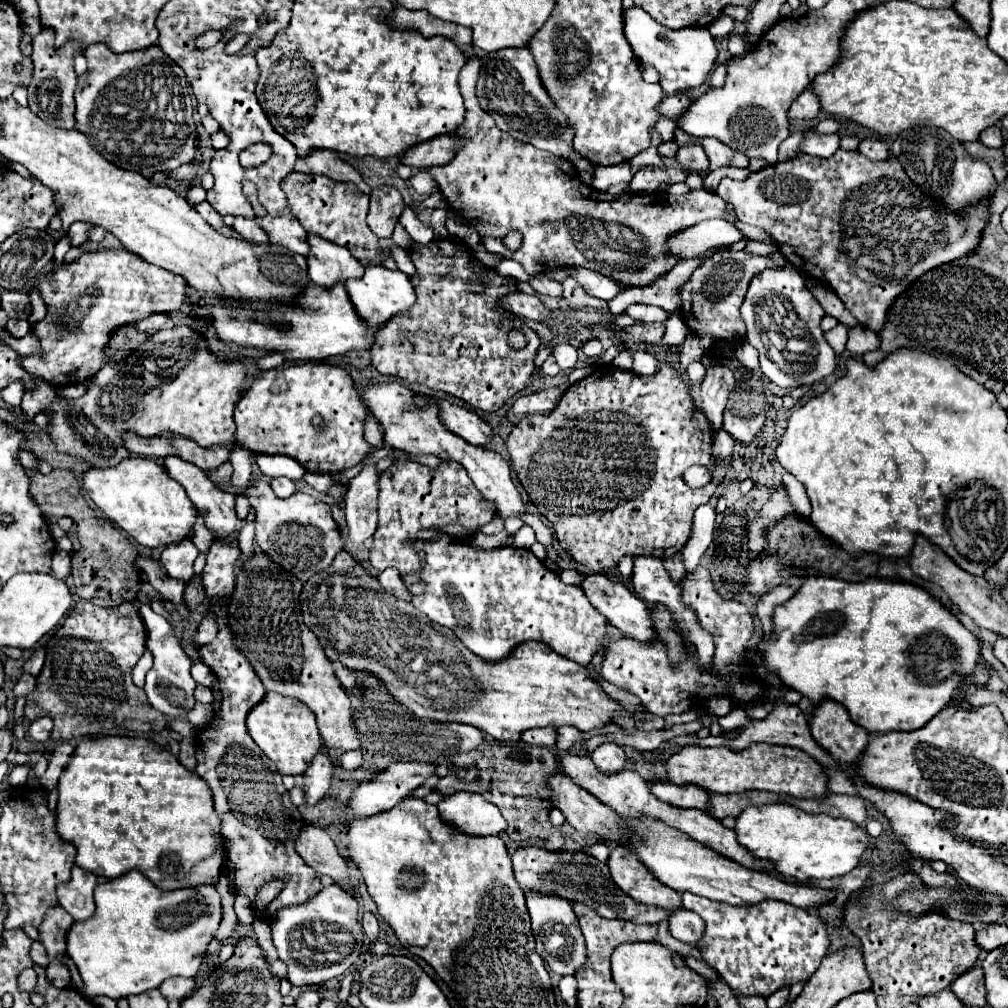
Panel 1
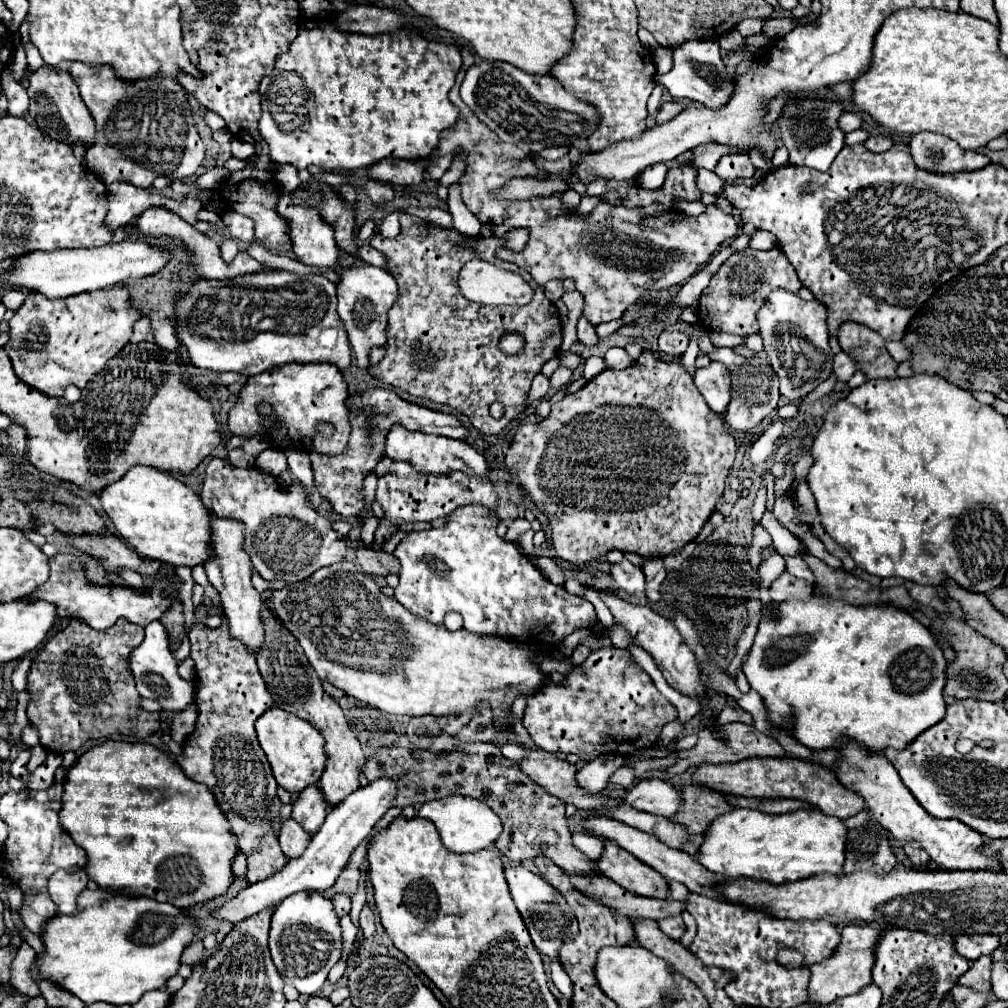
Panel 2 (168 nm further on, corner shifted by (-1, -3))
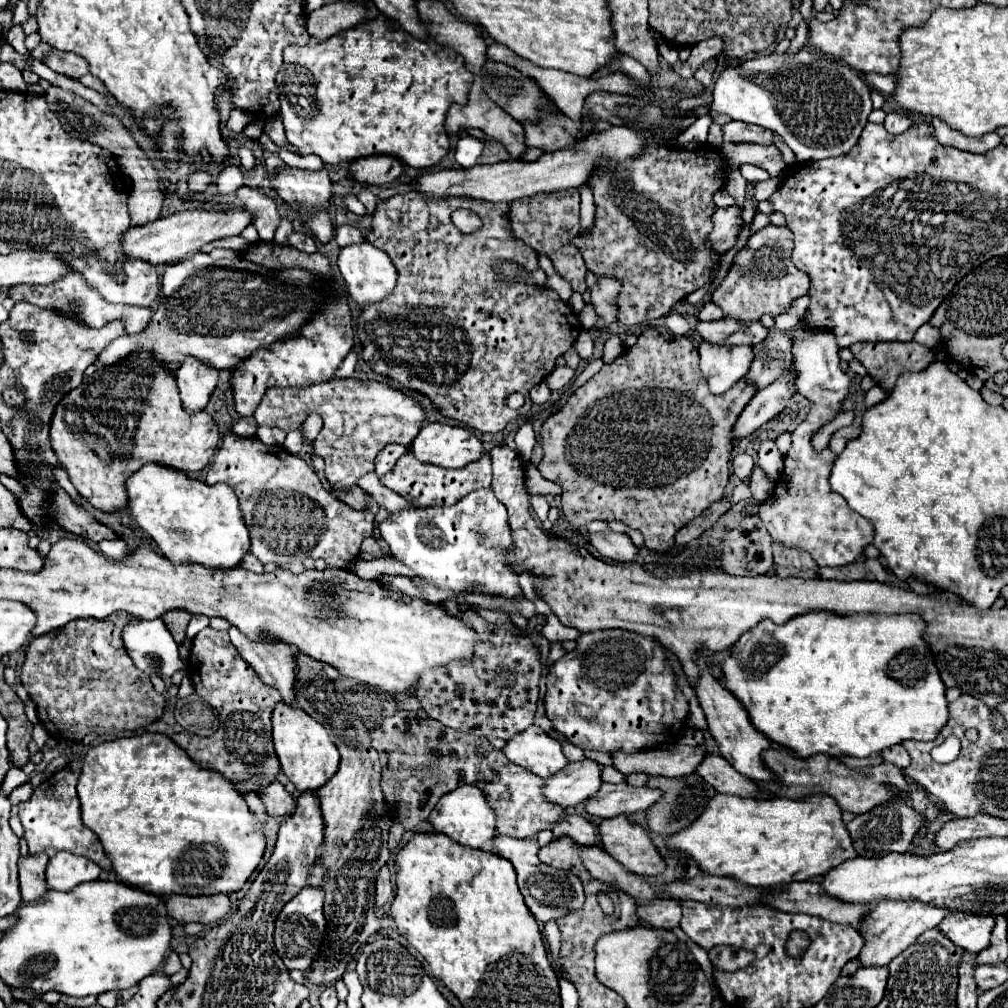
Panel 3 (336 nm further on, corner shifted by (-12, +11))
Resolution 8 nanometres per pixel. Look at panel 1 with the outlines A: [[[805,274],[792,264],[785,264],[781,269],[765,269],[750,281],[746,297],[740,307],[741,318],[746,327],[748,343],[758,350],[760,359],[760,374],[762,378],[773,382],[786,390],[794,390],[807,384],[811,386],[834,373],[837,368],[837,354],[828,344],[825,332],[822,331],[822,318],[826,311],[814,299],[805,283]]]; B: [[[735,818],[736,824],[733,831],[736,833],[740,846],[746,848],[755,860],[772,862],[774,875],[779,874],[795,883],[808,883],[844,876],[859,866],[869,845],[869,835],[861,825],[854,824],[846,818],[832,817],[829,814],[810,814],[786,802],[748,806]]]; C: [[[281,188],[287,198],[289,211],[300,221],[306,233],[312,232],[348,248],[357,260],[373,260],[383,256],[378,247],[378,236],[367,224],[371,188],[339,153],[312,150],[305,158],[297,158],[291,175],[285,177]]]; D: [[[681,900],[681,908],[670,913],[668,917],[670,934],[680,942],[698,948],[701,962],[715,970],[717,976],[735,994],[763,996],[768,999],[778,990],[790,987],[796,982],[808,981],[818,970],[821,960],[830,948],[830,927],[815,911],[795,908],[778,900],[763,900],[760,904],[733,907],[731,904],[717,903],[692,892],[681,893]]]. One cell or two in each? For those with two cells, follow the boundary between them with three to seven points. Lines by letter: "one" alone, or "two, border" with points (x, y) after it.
A: one
B: one
C: two, border (293, 171), (325, 174), (335, 180), (351, 181), (368, 195)
D: two, border (681, 908), (690, 909), (703, 921), (703, 931), (696, 940), (695, 945)

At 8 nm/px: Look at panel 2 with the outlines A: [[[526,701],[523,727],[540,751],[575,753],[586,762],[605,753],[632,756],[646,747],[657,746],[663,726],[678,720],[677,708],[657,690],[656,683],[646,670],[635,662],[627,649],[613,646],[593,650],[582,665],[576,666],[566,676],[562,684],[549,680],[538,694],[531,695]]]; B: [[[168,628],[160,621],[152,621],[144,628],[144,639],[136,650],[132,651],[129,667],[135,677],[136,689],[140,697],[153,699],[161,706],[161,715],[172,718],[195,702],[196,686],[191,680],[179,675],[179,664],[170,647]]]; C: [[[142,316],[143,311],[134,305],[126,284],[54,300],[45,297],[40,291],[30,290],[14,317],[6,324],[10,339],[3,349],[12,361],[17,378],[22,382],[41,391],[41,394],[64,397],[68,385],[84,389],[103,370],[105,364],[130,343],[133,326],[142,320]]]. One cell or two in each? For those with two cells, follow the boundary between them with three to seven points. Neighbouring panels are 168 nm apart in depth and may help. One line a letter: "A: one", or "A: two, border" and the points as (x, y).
A: one
B: one
C: one

